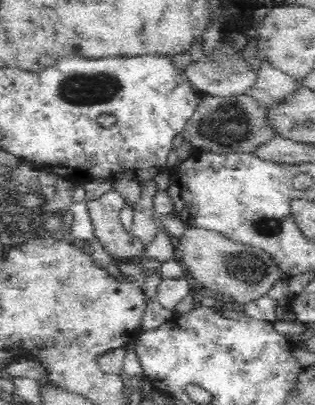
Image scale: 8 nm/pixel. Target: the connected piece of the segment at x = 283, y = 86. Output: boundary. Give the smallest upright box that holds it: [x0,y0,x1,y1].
[253,60,299,102]

